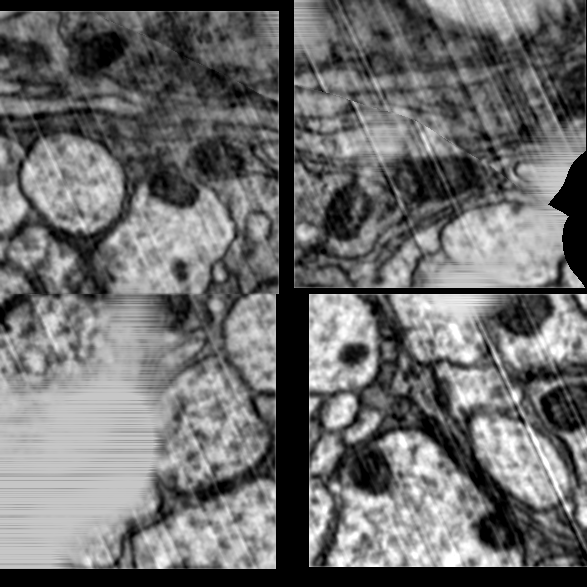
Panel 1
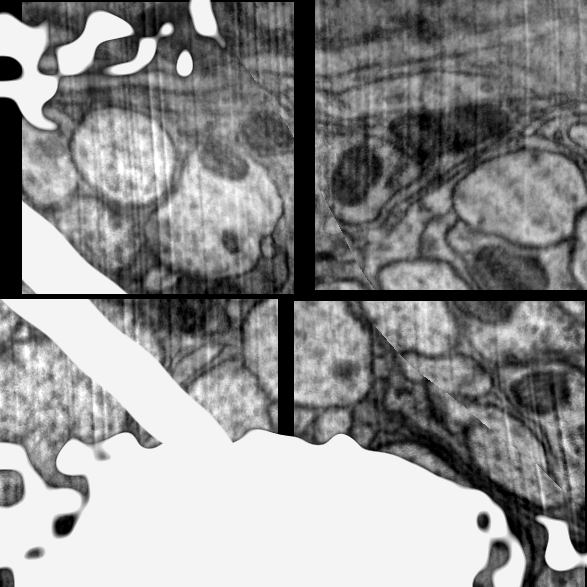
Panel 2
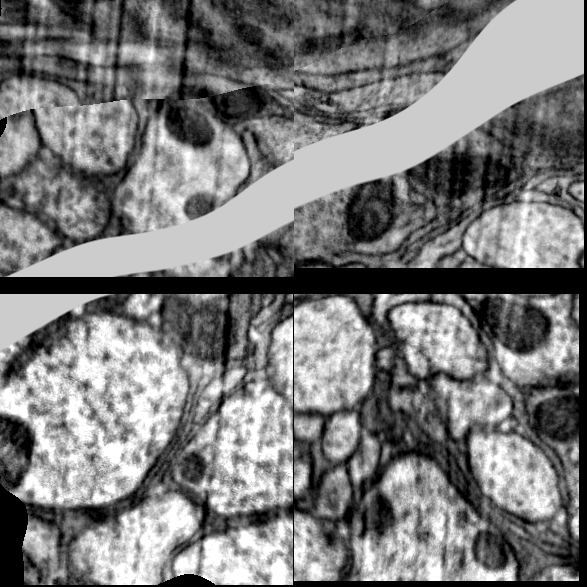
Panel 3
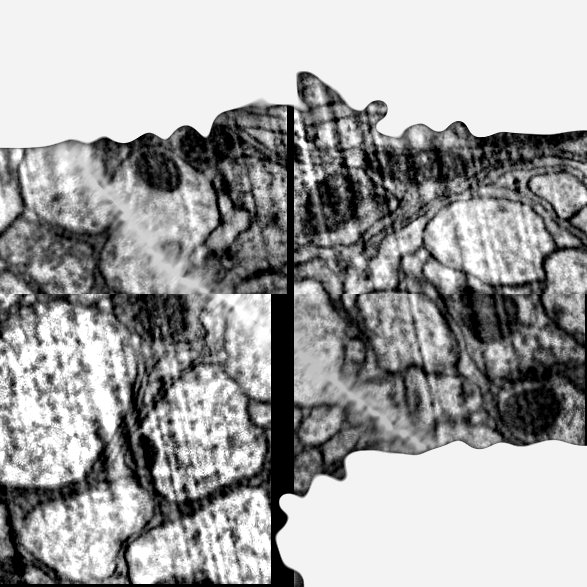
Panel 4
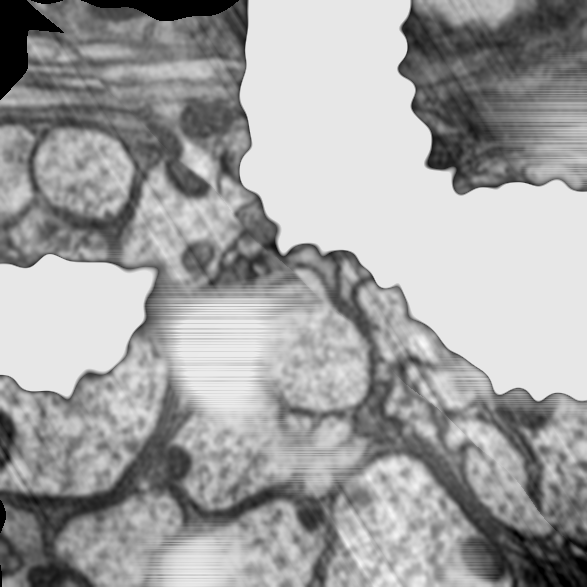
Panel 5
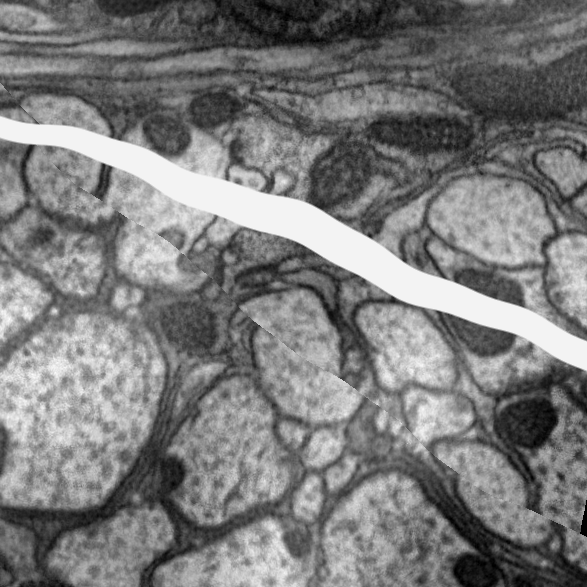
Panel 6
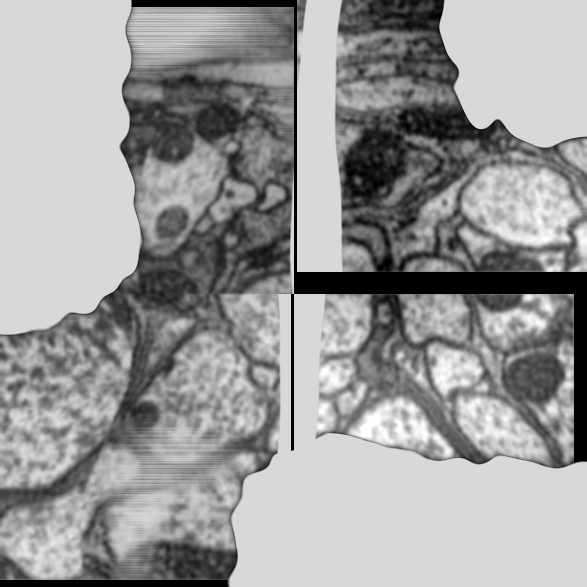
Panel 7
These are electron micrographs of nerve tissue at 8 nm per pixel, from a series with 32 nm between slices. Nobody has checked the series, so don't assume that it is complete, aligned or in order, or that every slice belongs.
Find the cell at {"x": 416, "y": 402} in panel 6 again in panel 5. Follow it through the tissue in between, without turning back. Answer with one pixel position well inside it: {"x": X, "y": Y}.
{"x": 433, "y": 391}

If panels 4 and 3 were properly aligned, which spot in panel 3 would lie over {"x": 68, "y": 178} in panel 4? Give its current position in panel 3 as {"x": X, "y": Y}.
{"x": 79, "y": 114}

